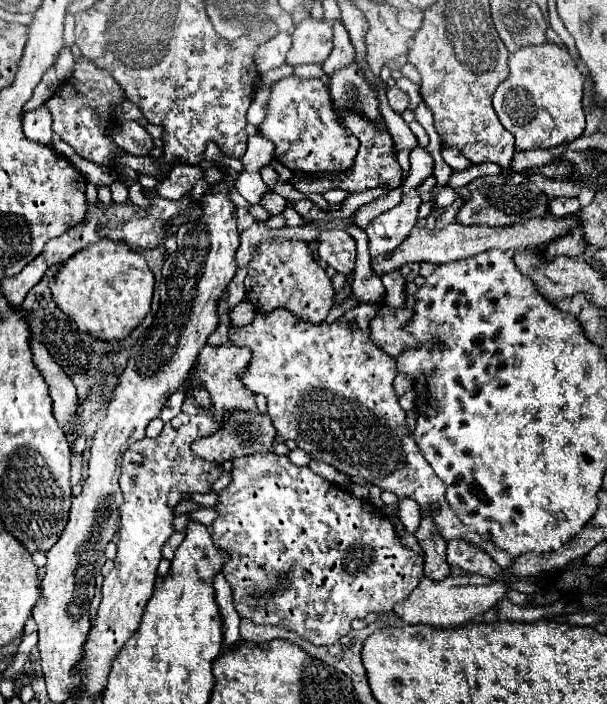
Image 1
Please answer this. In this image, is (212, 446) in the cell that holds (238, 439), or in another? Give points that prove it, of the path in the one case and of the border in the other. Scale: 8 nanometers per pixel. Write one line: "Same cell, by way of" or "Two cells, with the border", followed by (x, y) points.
Same cell, by way of (225, 444)

